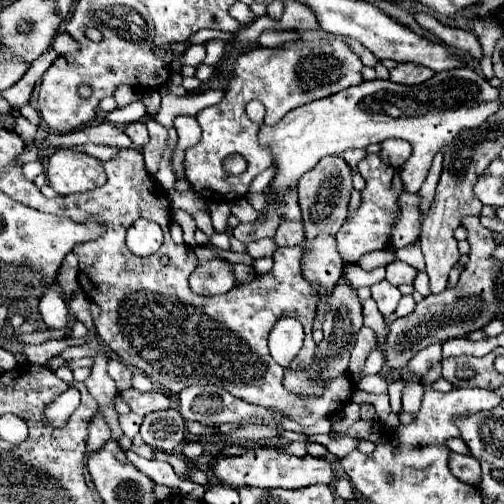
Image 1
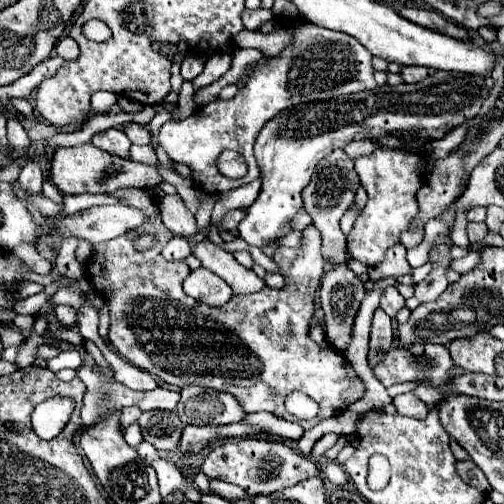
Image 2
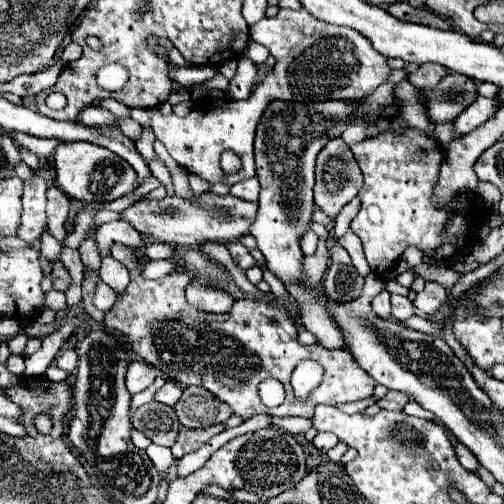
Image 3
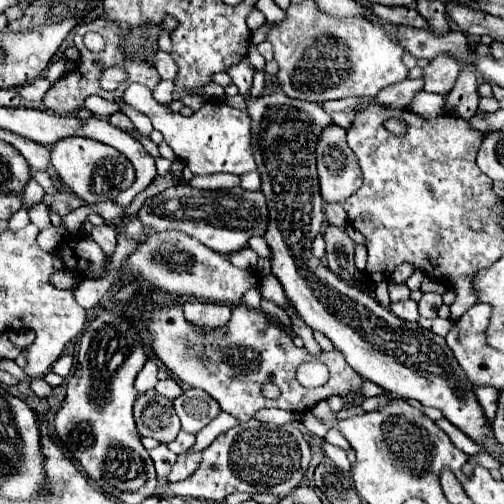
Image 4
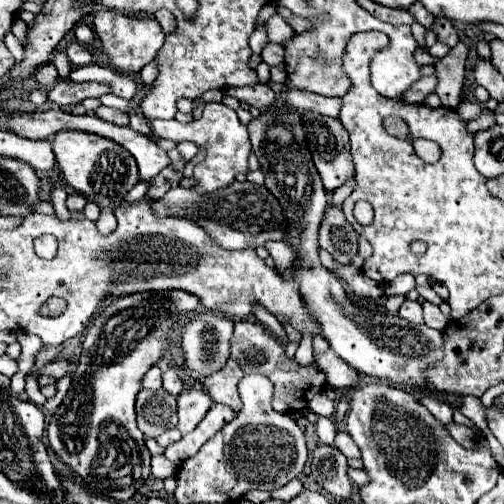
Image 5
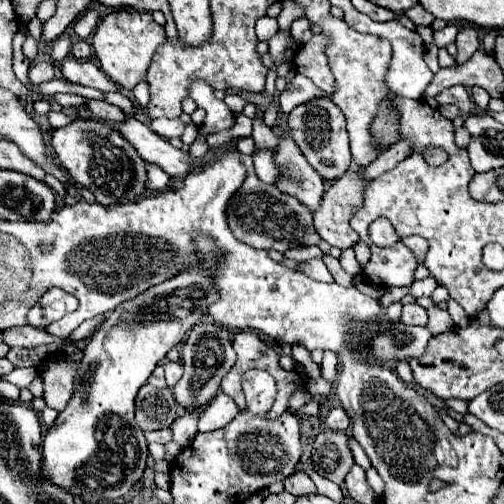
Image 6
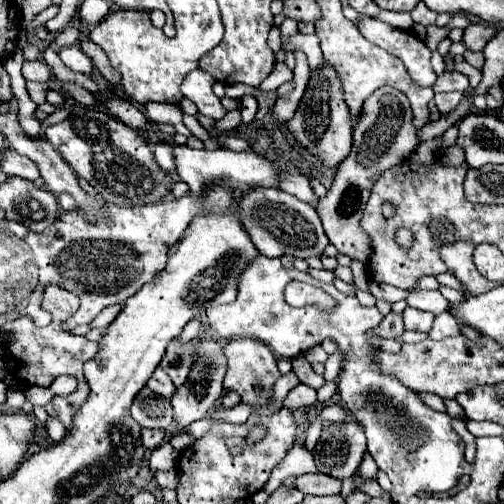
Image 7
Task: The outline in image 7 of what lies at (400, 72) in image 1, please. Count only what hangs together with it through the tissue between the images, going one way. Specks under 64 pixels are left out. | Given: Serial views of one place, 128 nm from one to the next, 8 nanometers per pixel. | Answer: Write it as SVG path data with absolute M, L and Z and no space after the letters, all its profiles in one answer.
M470 24L464 28L464 36L462 36L462 44L466 46L466 50L472 52L480 52L484 50L484 46L488 44L488 40L496 34L494 28L486 26L486 24Z

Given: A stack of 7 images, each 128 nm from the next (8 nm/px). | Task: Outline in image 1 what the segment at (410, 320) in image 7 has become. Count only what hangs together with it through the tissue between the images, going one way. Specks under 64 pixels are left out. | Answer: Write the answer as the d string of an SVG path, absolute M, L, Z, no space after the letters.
M382 280L378 284L372 284L370 286L370 292L372 292L372 298L376 300L378 304L378 310L384 318L392 318L394 316L394 310L398 306L398 300L400 300L400 290L396 286L392 286L390 282Z

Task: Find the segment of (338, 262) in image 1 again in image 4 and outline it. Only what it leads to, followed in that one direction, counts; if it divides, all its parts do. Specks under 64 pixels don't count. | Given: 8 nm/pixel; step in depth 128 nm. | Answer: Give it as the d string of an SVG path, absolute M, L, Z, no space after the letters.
M336 124L328 126L316 146L320 194L324 202L342 204L362 184L360 166L356 164L356 156L348 148L344 136L344 128L338 128Z

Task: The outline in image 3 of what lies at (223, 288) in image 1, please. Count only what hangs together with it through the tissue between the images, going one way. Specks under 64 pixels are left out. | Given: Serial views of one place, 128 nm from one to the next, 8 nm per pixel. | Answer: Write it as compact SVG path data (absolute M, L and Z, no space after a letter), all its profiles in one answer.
M196 278L186 286L186 298L194 308L216 314L228 312L234 304L234 298L226 290L212 288L210 284L204 284L202 280Z

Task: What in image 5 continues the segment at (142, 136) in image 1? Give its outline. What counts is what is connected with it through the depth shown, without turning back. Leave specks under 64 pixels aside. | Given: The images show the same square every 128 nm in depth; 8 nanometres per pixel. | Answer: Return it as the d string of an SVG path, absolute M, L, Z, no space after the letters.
M100 106L96 112L94 112L98 118L106 120L106 122L112 122L112 124L118 124L118 126L128 126L128 114L126 112L120 112L116 108L108 108L108 106Z

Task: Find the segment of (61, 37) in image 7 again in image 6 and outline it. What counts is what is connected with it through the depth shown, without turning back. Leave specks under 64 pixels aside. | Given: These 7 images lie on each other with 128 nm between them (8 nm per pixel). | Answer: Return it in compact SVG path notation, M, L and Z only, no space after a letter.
M66 36L58 38L58 40L54 42L54 46L52 46L52 58L54 58L56 62L62 62L62 60L70 54L70 46L72 46L70 38L66 38Z

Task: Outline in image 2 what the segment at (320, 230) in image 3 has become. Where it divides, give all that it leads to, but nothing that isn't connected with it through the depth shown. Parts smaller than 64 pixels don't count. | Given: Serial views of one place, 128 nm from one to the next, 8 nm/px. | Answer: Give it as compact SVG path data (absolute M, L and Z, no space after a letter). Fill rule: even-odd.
M126 188L126 190L116 190L110 196L116 196L120 204L140 208L142 212L148 212L148 216L156 216L152 224L140 226L140 230L132 230L128 234L122 234L114 240L108 240L104 244L94 244L92 254L86 262L86 278L92 282L92 288L104 298L104 302L110 308L110 332L108 340L114 344L114 348L130 362L136 364L140 370L146 370L154 376L158 376L162 382L184 388L190 384L196 386L206 386L214 390L224 390L230 392L238 398L242 408L246 412L272 412L284 420L298 422L304 430L310 430L320 421L332 418L340 412L344 412L352 402L360 400L364 396L364 382L356 376L352 370L350 362L346 360L344 354L336 354L330 346L328 350L322 350L316 342L308 338L308 328L310 320L314 316L314 300L316 300L316 290L320 286L322 274L324 274L324 258L320 254L322 240L316 228L308 226L302 234L302 244L300 248L284 248L280 246L274 254L274 262L280 268L280 274L286 280L284 288L272 290L264 288L256 294L234 294L224 308L212 308L208 304L200 304L192 300L188 294L182 290L184 278L190 274L191 270L184 260L168 262L162 258L162 248L166 242L174 236L160 220L160 210L158 210L158 198L140 188ZM140 234L154 234L158 240L154 248L148 252L138 252L132 246L132 238ZM290 392L304 392L312 400L318 402L320 406L319 414L310 420L299 420L296 416L288 414L284 408L284 400Z

